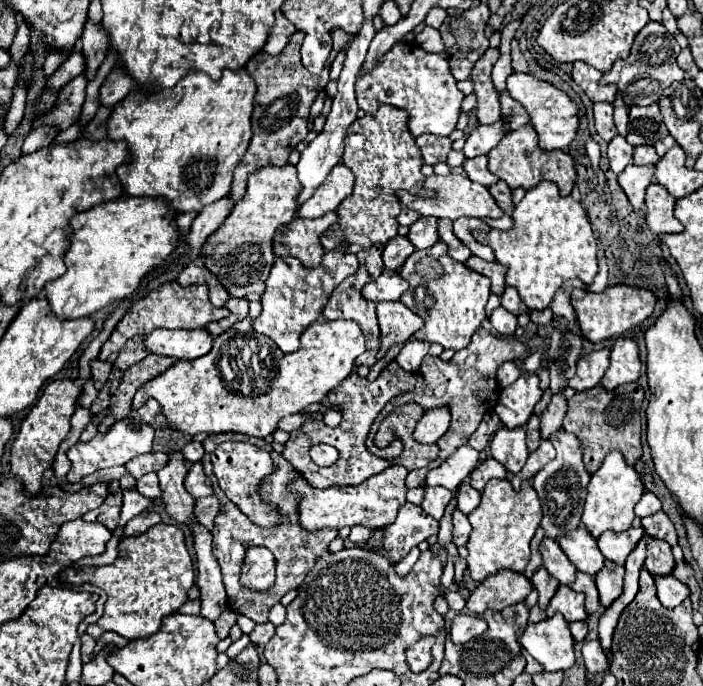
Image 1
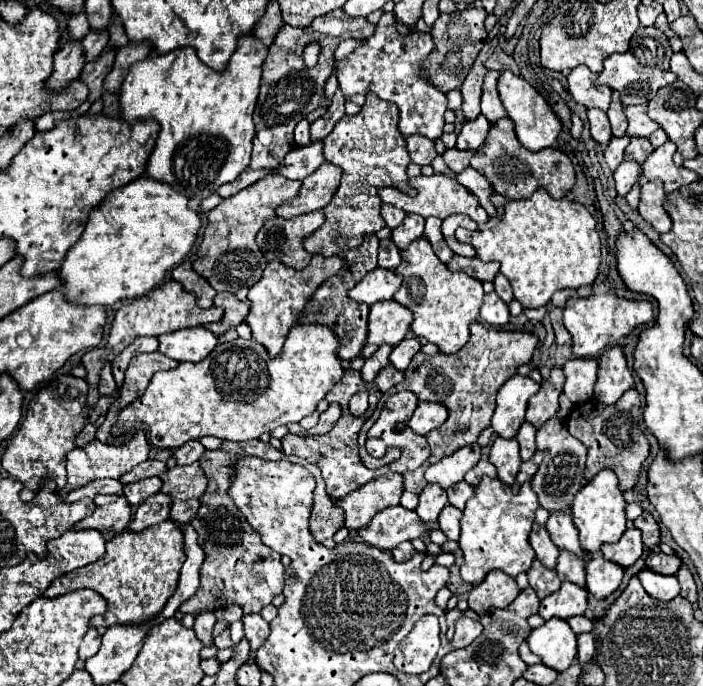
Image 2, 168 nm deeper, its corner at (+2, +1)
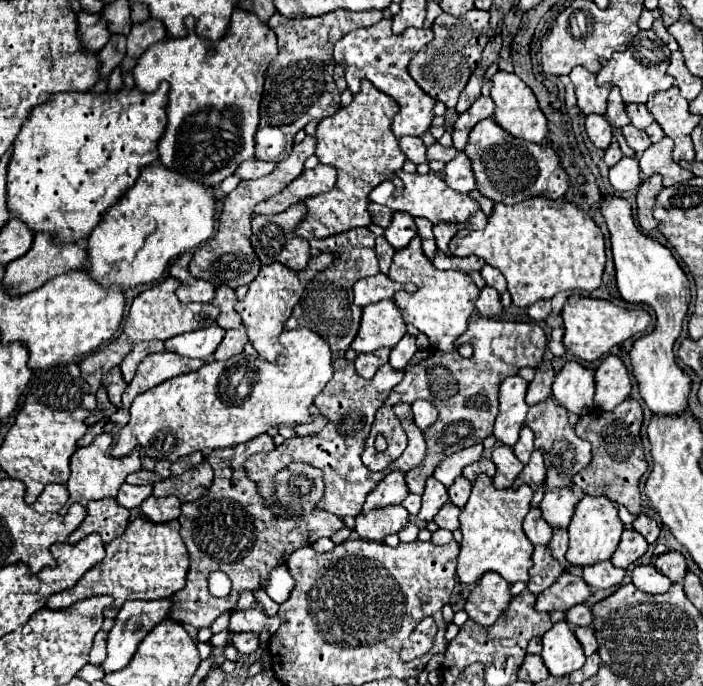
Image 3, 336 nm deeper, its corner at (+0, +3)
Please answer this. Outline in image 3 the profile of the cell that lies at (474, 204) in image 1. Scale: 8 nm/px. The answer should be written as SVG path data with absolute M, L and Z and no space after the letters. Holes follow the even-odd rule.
M404 170L398 172L398 176L402 178L404 182L404 192L400 196L394 196L394 184L390 180L384 180L382 184L378 184L372 194L370 194L370 200L376 202L376 204L384 204L392 210L400 210L400 212L408 212L412 216L424 216L428 218L432 224L438 224L438 222L466 222L474 212L480 210L480 204L476 200L472 200L470 196L464 196L464 194L458 194L454 192L442 176L434 174L434 172L428 172L426 176L422 174L408 174Z

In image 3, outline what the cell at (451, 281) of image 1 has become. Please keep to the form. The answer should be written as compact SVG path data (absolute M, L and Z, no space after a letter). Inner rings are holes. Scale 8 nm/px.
M420 236L412 238L406 248L396 250L388 276L400 284L414 282L418 286L414 294L406 290L398 290L394 294L394 302L402 308L404 320L416 326L422 334L426 334L434 348L454 352L456 350L454 342L468 328L468 318L472 316L474 302L480 296L480 288L472 282L472 278L466 272L446 272L434 268L434 264L428 258L424 258Z

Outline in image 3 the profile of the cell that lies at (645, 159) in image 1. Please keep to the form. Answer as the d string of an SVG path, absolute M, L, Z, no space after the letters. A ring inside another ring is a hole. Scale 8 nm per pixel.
M628 124L628 126L624 126L624 130L622 130L622 134L624 134L624 138L626 138L626 142L628 142L628 146L636 152L636 154L642 154L652 142L650 142L650 138L646 136L646 132L644 130L638 130L638 128L634 128L632 124Z

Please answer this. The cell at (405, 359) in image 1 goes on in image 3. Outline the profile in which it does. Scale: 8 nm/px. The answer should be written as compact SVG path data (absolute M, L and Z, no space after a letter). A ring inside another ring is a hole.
M406 334L394 348L392 348L392 352L390 352L390 364L392 364L392 368L396 368L396 370L404 370L406 366L408 366L408 362L412 360L412 356L416 354L416 338L414 336L410 336L410 334Z

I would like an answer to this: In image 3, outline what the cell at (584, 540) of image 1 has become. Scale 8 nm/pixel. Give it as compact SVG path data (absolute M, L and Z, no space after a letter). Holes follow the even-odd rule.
M550 490L544 494L540 502L542 518L552 526L552 528L562 528L566 530L574 512L578 498L572 494L572 490Z

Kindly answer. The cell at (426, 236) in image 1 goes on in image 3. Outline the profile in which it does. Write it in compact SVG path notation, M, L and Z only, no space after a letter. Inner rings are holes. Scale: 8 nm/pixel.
M394 212L394 218L392 218L392 224L386 228L384 232L384 238L396 248L404 248L408 246L408 242L416 236L416 224L414 224L414 218L410 214L400 214L400 212Z

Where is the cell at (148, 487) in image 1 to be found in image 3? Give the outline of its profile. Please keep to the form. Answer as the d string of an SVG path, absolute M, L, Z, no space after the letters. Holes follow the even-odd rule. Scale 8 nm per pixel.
M122 484L120 490L118 490L118 496L116 500L132 510L136 506L140 506L140 502L144 502L144 498L148 498L152 494L152 486L150 484L144 484L144 486L132 486L132 484Z

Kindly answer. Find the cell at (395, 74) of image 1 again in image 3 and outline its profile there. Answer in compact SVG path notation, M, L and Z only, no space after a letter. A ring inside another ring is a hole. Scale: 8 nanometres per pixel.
M384 18L374 26L358 28L356 32L346 34L334 46L334 62L344 68L348 90L352 94L360 92L360 80L370 80L378 90L382 90L384 94L392 96L398 102L400 112L394 116L394 122L392 122L392 130L396 138L422 136L432 126L432 120L434 120L432 110L434 110L436 100L430 98L408 74L408 62L430 40L432 40L430 28L408 28L404 34L394 34L392 20Z

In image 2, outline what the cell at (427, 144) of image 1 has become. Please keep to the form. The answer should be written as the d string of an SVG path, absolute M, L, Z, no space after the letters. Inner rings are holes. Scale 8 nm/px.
M410 136L406 138L406 148L410 152L410 160L418 166L430 164L436 158L436 150L434 150L434 142L424 138L424 136Z

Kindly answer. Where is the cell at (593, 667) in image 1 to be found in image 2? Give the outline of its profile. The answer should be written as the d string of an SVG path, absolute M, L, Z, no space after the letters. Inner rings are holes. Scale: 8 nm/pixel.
M580 634L578 636L578 660L580 660L580 664L588 664L594 658L594 652L596 652L594 636L592 634Z

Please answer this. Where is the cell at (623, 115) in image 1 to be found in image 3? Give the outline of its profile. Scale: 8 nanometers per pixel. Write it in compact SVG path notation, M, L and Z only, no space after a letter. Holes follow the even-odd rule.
M612 88L610 96L608 96L606 118L608 118L608 122L610 122L614 128L618 128L618 130L624 128L626 124L630 124L626 112L624 112L624 102L622 102L622 98L620 98L620 90L616 90L616 88Z

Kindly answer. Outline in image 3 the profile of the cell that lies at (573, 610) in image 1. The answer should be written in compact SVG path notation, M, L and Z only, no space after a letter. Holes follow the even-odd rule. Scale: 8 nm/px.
M564 572L544 594L536 600L538 612L554 612L554 610L570 610L576 604L584 604L590 596L590 586L572 572Z

